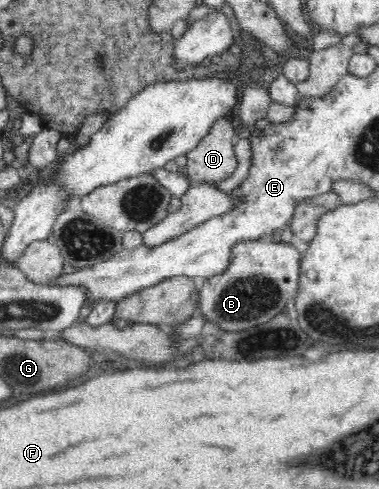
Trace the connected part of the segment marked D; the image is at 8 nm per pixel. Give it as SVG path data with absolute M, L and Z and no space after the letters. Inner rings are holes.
M225 118L218 119L208 135L186 156L186 175L192 183L215 183L228 179L238 165L232 123Z

